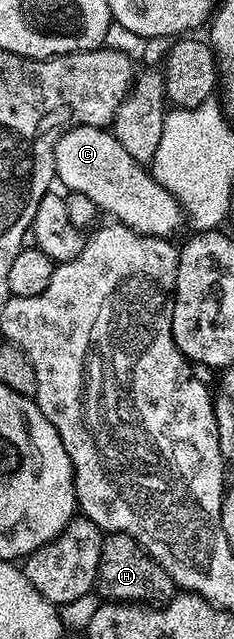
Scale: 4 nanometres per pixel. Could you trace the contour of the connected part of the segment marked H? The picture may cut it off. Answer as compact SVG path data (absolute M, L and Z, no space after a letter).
M106 534L103 537L96 590L103 594L103 599L131 604L165 604L176 593L172 576L168 576L168 572L152 560L149 552L127 534Z

